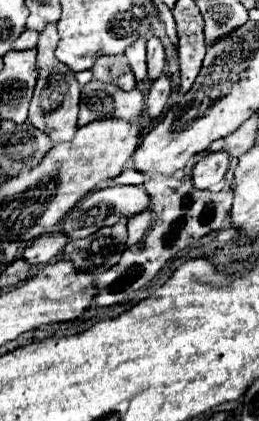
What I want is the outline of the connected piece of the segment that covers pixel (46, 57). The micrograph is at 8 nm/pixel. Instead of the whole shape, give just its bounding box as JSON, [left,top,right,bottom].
[28,24,80,140]

